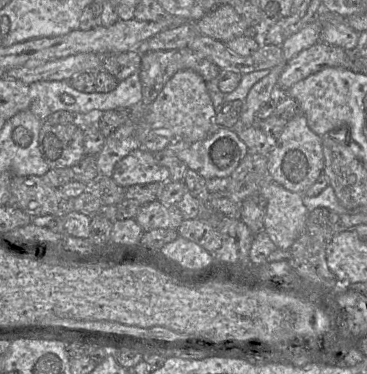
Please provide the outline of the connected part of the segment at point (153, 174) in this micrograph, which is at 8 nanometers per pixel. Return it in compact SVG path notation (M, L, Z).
M136 149L115 164L112 179L128 188L137 184L166 183L170 180L170 172L157 162L153 153Z

